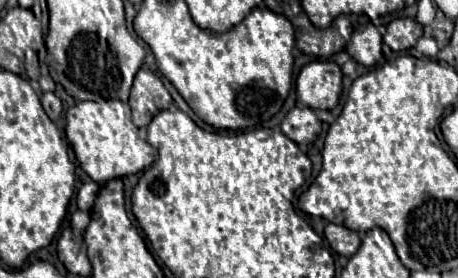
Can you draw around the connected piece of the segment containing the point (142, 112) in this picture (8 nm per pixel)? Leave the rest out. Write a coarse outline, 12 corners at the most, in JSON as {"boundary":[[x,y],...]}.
{"boundary":[[147,66],[133,80],[133,124],[145,130],[173,102]]}

